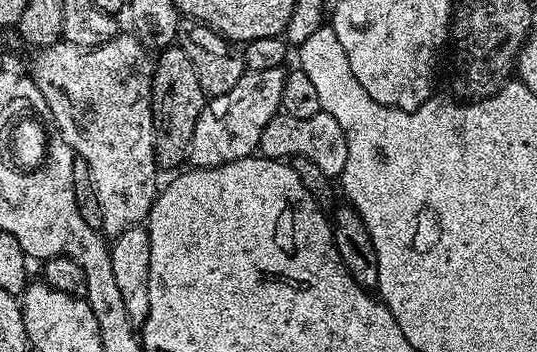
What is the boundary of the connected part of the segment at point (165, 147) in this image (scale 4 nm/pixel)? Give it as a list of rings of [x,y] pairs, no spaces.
[[[182,46],[162,48],[158,55],[151,72],[151,117],[155,130],[155,161],[160,168],[175,167],[187,158],[187,146],[193,137],[195,122],[203,108],[205,96],[201,83],[197,81],[193,61],[189,61]]]

